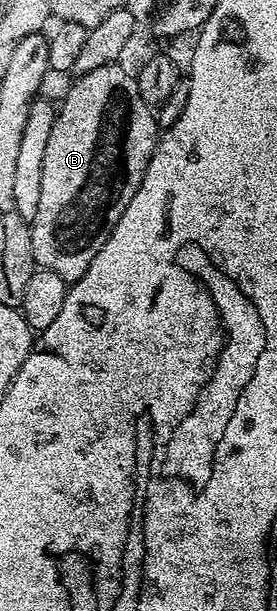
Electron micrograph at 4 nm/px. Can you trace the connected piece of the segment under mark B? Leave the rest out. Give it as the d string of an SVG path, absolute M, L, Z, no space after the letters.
M119 61L109 65L101 65L101 69L93 69L74 80L76 83L68 89L63 104L61 102L58 104L55 120L53 121L53 133L49 133L49 145L45 148L45 166L41 169L41 201L37 204L37 217L30 220L29 223L32 237L32 253L35 258L36 268L57 273L57 277L61 277L69 285L76 283L87 272L93 257L97 257L97 253L101 253L101 245L105 245L105 241L109 241L117 221L121 221L121 217L125 213L125 205L129 205L129 201L133 201L133 193L137 193L137 189L145 177L145 169L153 157L155 144L159 142L161 134L156 112L141 97L138 78L132 72L130 75L122 67L123 65Z

